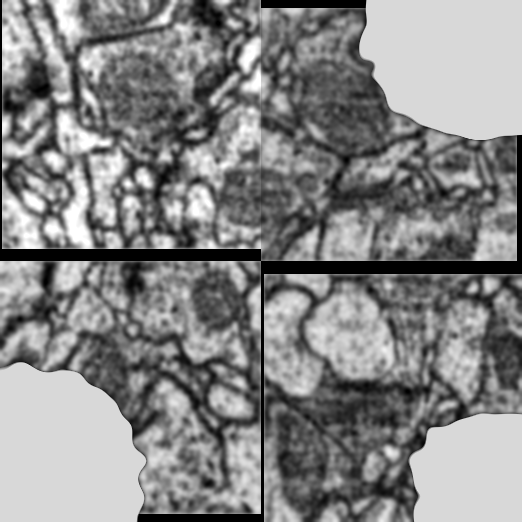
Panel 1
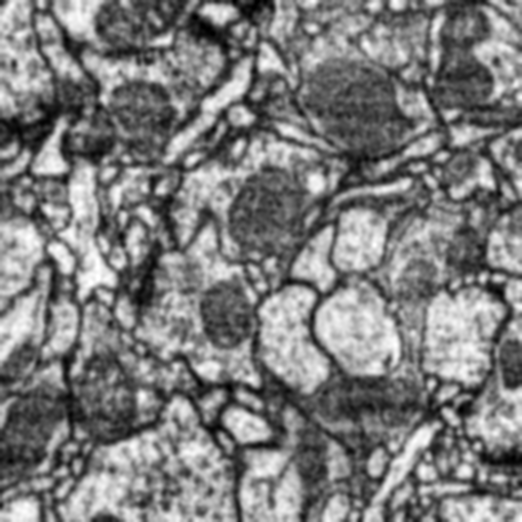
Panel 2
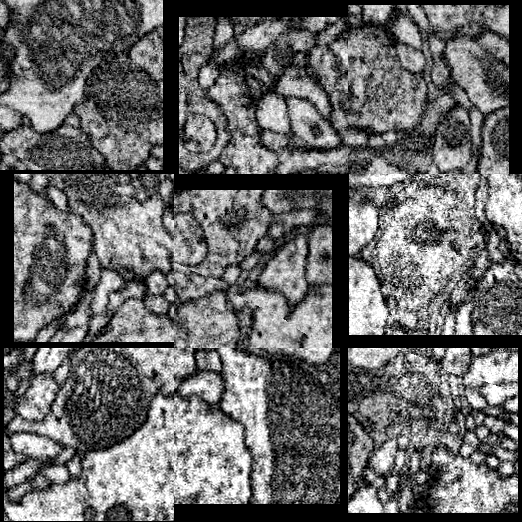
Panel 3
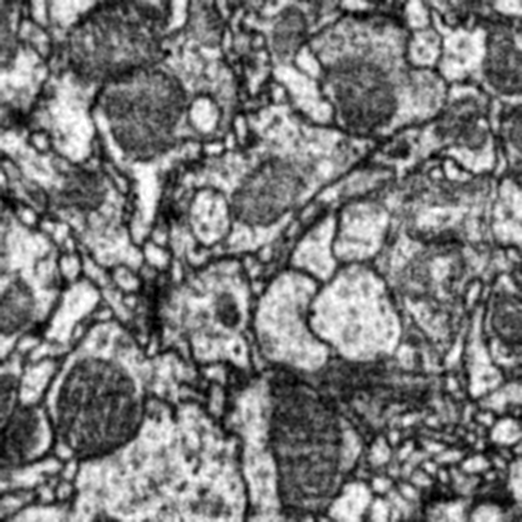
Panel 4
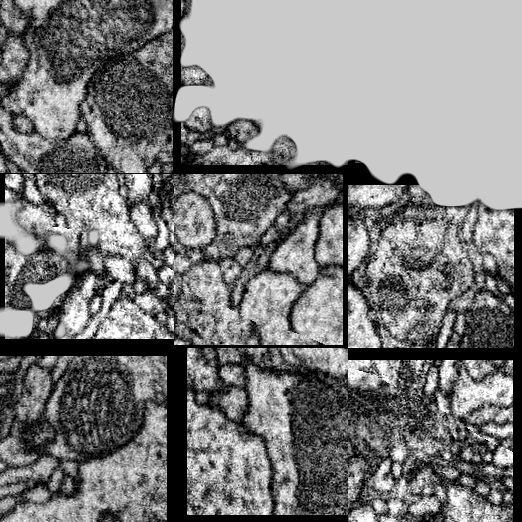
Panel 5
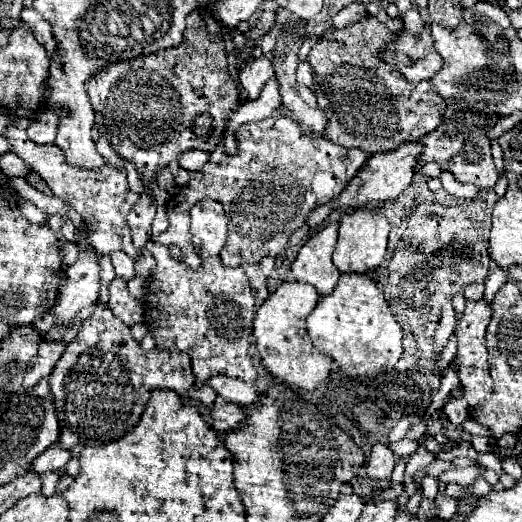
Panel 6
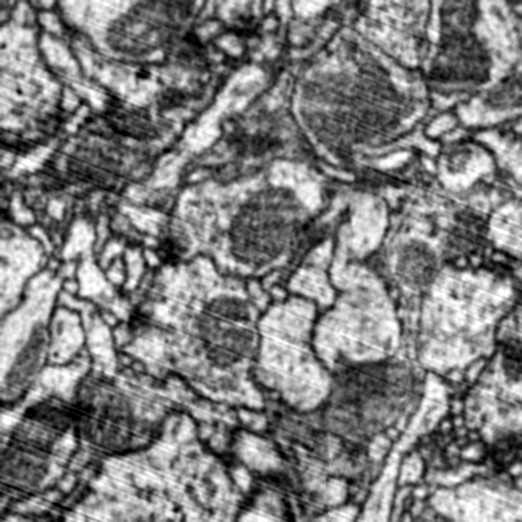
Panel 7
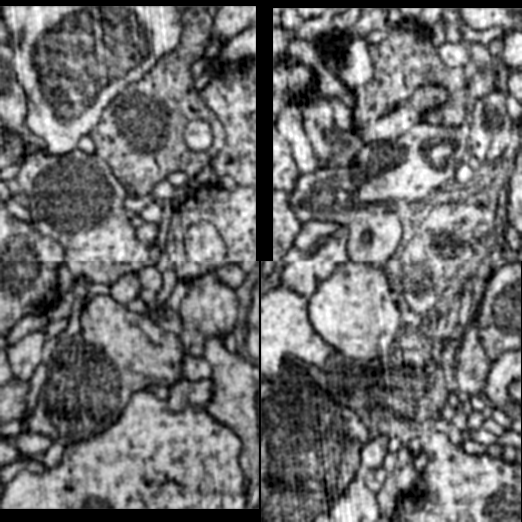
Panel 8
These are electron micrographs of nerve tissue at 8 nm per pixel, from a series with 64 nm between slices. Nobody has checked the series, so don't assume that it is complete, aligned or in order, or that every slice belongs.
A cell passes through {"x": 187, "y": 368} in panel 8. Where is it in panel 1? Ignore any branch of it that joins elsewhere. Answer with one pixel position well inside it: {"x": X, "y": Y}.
{"x": 225, "y": 375}

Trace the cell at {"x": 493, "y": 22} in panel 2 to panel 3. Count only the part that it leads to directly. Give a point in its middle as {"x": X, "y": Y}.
{"x": 490, "y": 86}

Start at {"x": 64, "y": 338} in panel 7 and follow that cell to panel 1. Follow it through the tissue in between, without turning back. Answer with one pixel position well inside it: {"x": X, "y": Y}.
{"x": 60, "y": 350}

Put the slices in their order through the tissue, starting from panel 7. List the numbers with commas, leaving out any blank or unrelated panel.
7, 2, 1, 6, 4, 5, 3, 8

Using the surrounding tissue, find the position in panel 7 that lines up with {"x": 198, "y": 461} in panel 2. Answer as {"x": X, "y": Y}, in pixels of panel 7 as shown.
{"x": 197, "y": 476}

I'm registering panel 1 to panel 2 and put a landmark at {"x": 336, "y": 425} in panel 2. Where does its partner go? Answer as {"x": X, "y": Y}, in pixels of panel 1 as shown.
{"x": 330, "y": 430}

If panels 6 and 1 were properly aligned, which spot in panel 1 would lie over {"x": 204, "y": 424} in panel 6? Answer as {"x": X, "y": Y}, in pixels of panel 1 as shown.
{"x": 194, "y": 408}

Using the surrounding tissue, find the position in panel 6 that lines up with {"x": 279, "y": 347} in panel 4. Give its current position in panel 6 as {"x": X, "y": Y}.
{"x": 279, "y": 358}

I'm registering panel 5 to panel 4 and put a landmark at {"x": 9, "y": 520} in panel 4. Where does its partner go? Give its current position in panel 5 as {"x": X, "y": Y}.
{"x": 14, "y": 521}

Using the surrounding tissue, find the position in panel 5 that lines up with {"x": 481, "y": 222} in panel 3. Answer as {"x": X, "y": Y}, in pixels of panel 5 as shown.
{"x": 471, "y": 246}

